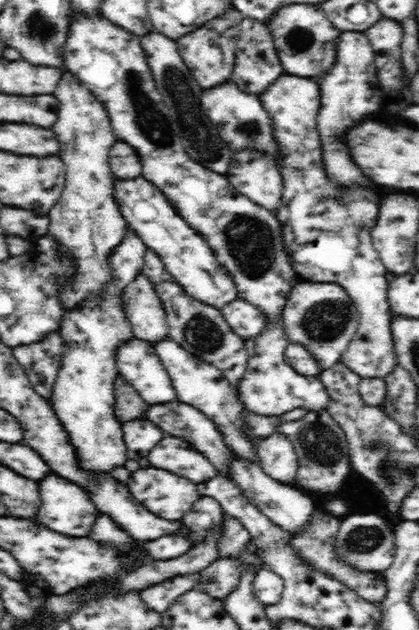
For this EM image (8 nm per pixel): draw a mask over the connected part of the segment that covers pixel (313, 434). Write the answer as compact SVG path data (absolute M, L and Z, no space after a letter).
M248 411L242 414L247 431L254 439L265 439L270 432L281 432L293 444L298 455L296 486L314 494L336 494L350 472L350 449L344 429L328 412L307 412L302 419L290 422L281 421L280 417L264 417Z

